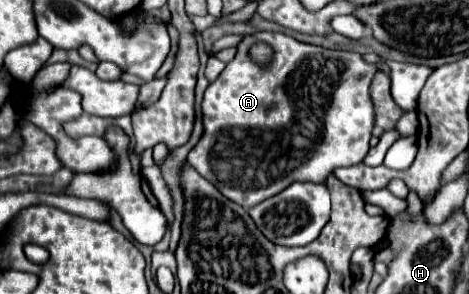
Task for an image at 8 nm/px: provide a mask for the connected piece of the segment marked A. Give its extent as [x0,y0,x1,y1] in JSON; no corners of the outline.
[187,31,377,209]

